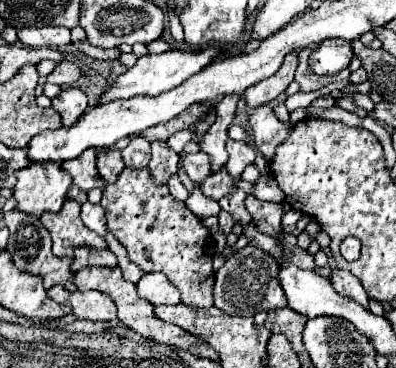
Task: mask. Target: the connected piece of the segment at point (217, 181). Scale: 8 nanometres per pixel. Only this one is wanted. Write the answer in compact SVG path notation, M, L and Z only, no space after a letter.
M222 168L220 172L210 174L210 178L202 180L198 186L200 186L200 190L202 190L202 194L204 194L206 198L218 200L218 198L222 198L226 192L234 190L234 182L236 182L236 178L228 176L226 168Z

